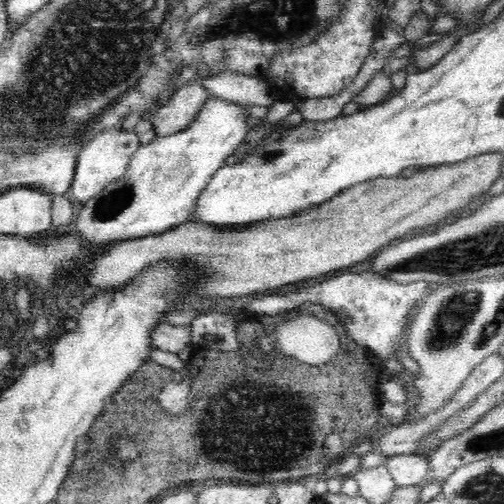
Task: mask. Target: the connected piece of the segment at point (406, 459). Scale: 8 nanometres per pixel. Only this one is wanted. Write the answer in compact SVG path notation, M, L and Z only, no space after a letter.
M394 455L387 458L385 466L394 478L398 487L422 483L429 476L431 470L430 458L426 455Z

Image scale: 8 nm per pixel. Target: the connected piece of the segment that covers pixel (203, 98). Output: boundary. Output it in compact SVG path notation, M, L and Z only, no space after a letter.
M190 81L189 84L176 88L168 102L158 106L154 114L149 116L156 136L178 134L186 130L209 97L209 90L197 81Z

